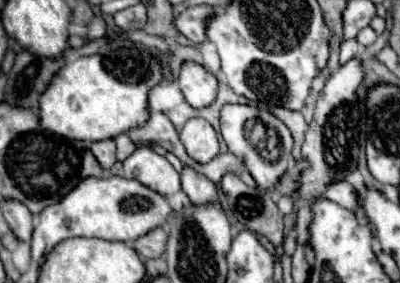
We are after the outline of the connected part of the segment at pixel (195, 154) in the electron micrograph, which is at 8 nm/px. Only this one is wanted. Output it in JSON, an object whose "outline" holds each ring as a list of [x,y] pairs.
{"outline":[[[194,117],[184,125],[184,129],[180,131],[180,141],[186,153],[198,163],[212,161],[220,149],[214,127],[202,117]]]}

